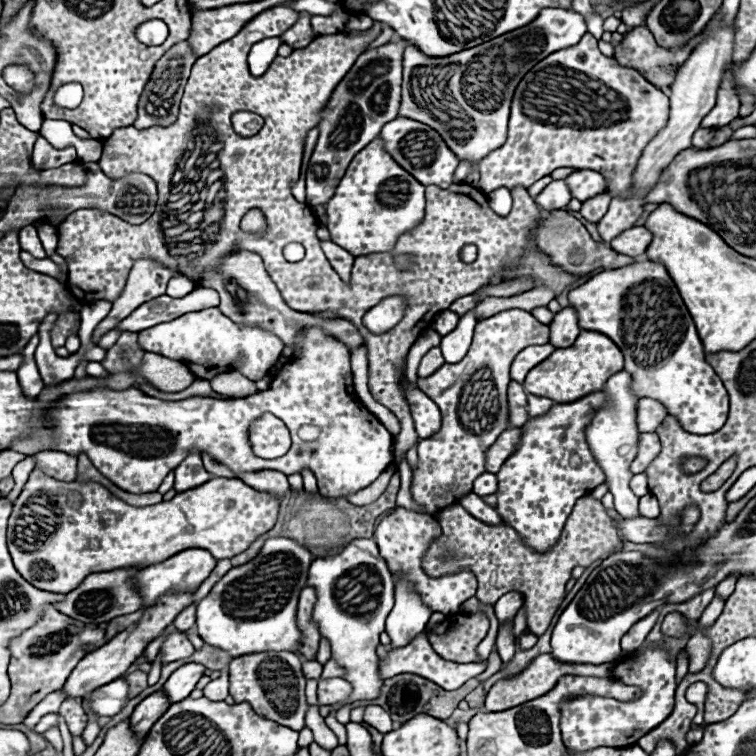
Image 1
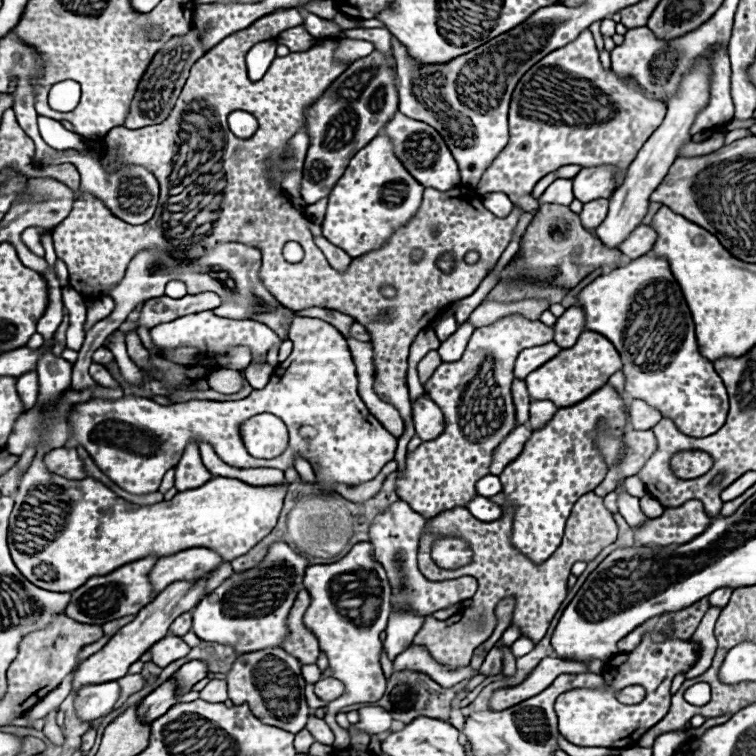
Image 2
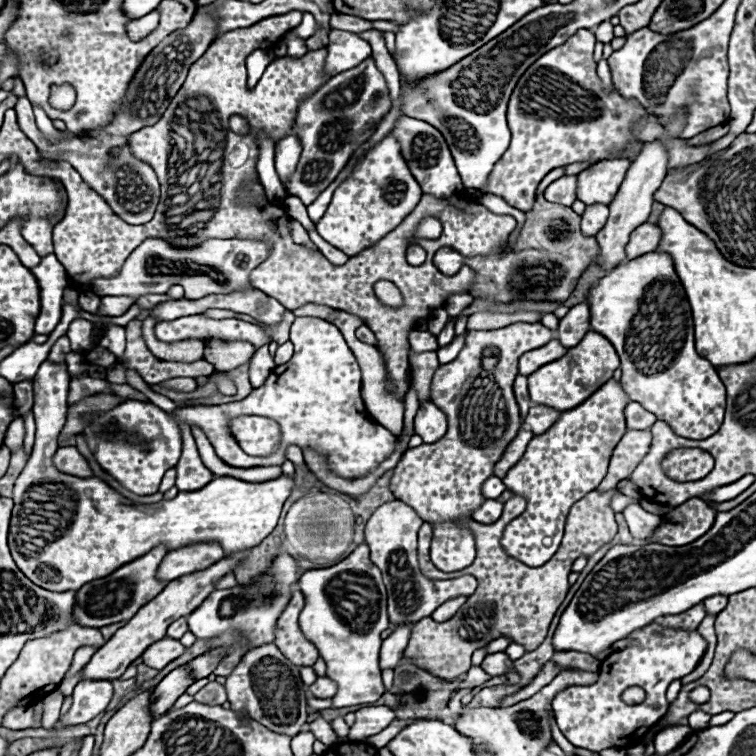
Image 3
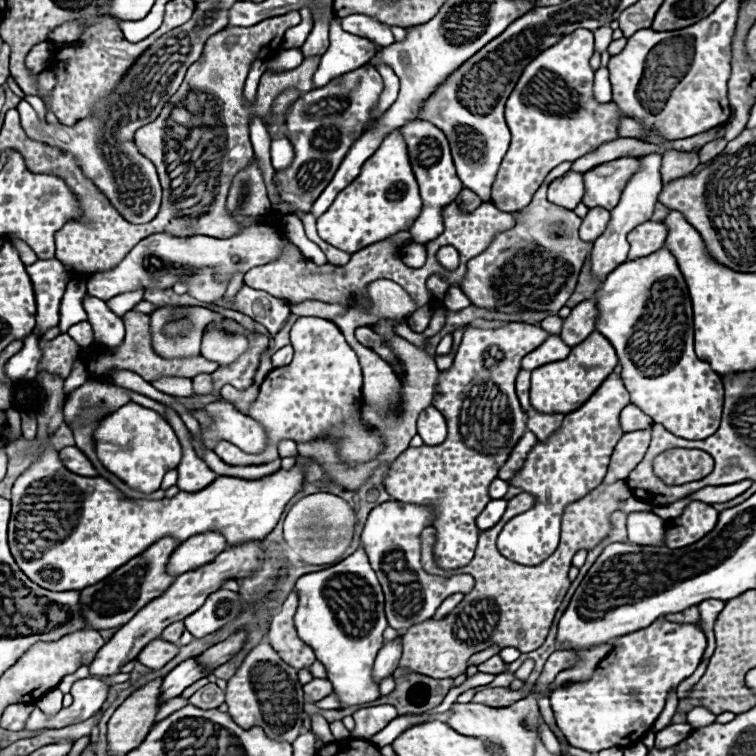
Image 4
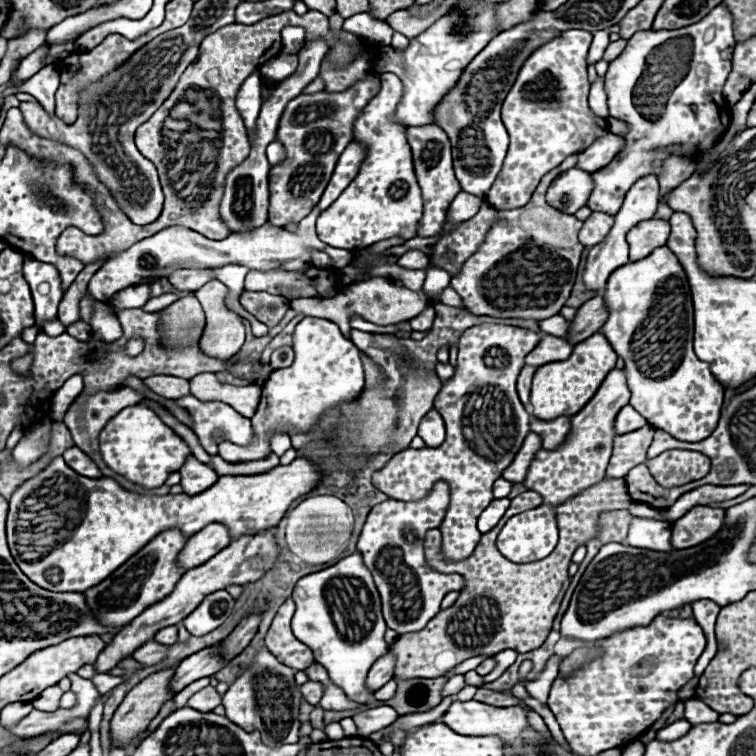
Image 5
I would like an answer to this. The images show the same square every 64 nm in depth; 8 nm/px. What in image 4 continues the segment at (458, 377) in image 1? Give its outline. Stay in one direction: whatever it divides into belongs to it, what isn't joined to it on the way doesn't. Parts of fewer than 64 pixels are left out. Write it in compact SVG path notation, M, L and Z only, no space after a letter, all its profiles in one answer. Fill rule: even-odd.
M512 322L496 330L466 328L454 364L438 374L432 400L446 416L446 440L438 446L408 448L388 468L384 488L394 500L426 506L434 512L434 560L440 568L460 568L474 558L478 540L476 516L490 502L486 488L526 430L526 414L514 392L520 360L538 348L546 336L550 334L544 328L524 322ZM492 348L502 356L494 358Z

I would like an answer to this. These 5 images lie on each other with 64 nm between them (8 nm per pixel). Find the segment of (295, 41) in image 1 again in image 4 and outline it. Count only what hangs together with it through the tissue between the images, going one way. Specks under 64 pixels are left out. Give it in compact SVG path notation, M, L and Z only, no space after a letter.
M290 48L290 50L284 50L284 52L276 54L276 56L268 62L268 68L270 68L270 70L292 70L292 68L296 68L302 60L304 60L302 50L300 50L300 48Z

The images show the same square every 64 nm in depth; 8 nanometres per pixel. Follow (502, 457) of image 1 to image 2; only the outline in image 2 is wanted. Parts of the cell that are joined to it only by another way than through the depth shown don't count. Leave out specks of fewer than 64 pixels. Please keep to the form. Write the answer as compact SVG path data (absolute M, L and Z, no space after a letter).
M516 426L516 428L498 444L498 448L494 450L494 454L492 454L492 464L490 464L490 472L496 474L496 476L500 476L502 468L504 468L506 464L510 464L510 460L514 460L514 458L522 452L524 442L526 442L528 438L530 438L530 428L526 428L526 426Z

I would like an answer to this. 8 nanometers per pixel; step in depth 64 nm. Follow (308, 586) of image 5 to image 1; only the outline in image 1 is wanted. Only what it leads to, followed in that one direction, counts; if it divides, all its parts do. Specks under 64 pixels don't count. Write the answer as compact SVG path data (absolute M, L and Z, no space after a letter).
M372 538L352 540L336 556L316 558L310 566L308 586L316 588L318 602L314 606L314 620L320 626L320 634L330 640L332 658L346 668L346 680L350 680L354 694L350 700L334 704L334 712L325 718L327 726L336 734L339 745L346 745L345 726L334 721L336 710L344 704L356 700L372 700L380 694L382 680L378 676L378 656L376 646L380 644L380 634L384 632L386 616L394 606L394 580L392 572L386 568L378 546Z

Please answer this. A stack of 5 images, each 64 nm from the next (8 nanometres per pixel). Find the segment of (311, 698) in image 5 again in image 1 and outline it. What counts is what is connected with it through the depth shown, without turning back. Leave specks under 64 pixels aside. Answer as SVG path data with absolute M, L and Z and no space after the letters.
M328 678L318 682L318 704L330 706L340 700L348 700L352 694L352 686L344 678Z

